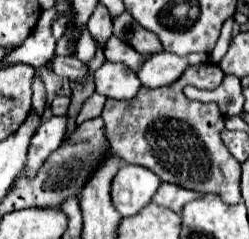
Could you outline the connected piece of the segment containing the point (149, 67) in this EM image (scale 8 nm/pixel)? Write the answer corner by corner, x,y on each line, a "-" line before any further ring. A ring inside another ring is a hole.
164,51
164,53
152,55
136,75
140,77
144,87
156,89
156,87
172,85
174,81
180,79
180,75
188,67
200,65
206,61
208,61
208,55
204,55
204,53
192,53
192,55
180,57
180,55

